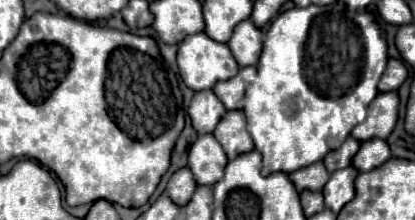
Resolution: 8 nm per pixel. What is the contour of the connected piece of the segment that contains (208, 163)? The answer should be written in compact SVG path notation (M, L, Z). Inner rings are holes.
M200 135L196 139L196 143L190 147L188 153L188 169L192 171L194 179L198 185L214 185L216 181L220 181L220 177L224 175L224 165L228 163L224 149L220 147L220 143L216 141L214 135Z

